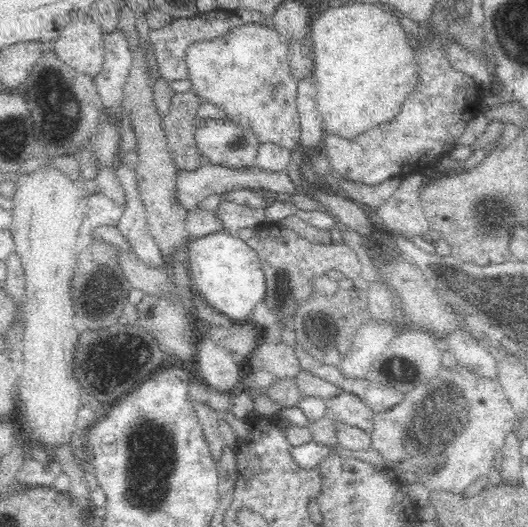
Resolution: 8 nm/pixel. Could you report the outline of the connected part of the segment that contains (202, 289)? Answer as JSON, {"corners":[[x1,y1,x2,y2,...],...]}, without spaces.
{"corners":[[222,230,194,240,187,249,191,286,211,307,212,316,226,318,226,322,230,318,236,323,251,320,252,311,266,298,266,280,257,252,247,242]]}

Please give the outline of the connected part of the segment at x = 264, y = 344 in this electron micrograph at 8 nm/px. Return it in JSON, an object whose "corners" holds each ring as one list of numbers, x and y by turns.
{"corners":[[269,339,256,340,257,348,253,350,248,358,251,370,268,370,277,379,285,379,296,376,300,370,300,361,294,348,280,342,278,348,276,343]]}

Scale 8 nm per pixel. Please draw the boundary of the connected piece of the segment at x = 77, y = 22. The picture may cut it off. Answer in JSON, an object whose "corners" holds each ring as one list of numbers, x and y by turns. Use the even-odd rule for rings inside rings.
{"corners":[[78,10,72,12,72,20,68,20,51,47,68,67,95,77,102,72,105,62,104,32,87,11]]}

